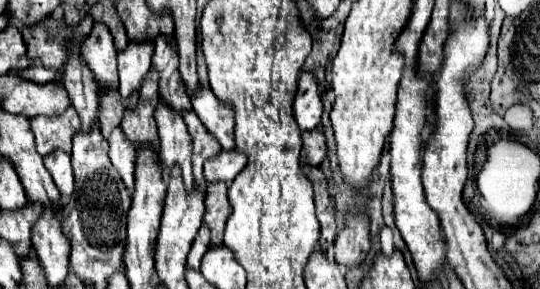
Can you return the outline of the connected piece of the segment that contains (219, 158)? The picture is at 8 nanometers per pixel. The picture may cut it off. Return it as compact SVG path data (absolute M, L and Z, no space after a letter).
M237 147L231 151L223 151L215 155L215 159L207 159L205 163L205 179L207 183L213 181L225 181L227 185L233 183L233 179L241 173L241 169L247 165L247 159L239 153Z

